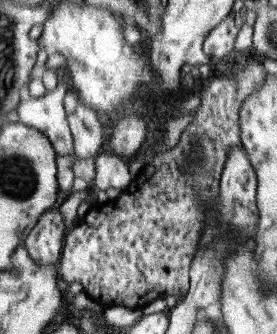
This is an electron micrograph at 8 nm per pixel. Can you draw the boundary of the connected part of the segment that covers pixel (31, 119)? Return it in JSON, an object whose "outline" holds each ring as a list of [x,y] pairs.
{"outline":[[[68,71],[58,81],[56,89],[38,98],[22,100],[16,108],[18,120],[27,127],[40,131],[60,155],[74,153],[74,144],[64,111],[64,97],[70,90]]]}

